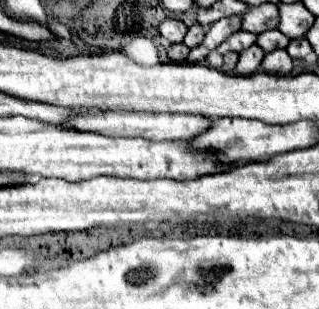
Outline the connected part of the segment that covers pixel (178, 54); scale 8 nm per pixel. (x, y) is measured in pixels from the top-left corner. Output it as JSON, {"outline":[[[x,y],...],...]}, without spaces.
{"outline":[[[179,43],[179,45],[171,45],[169,51],[167,51],[167,57],[175,63],[185,63],[187,61],[187,55],[189,55],[189,47]]]}

